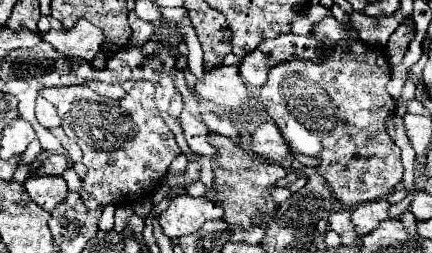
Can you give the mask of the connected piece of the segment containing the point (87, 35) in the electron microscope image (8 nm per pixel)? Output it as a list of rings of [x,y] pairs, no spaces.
[[[86,20],[78,22],[78,26],[70,30],[62,30],[62,32],[50,30],[42,38],[50,42],[54,50],[64,54],[66,58],[84,60],[84,62],[92,62],[94,56],[102,50],[102,42],[104,42],[104,34]]]

